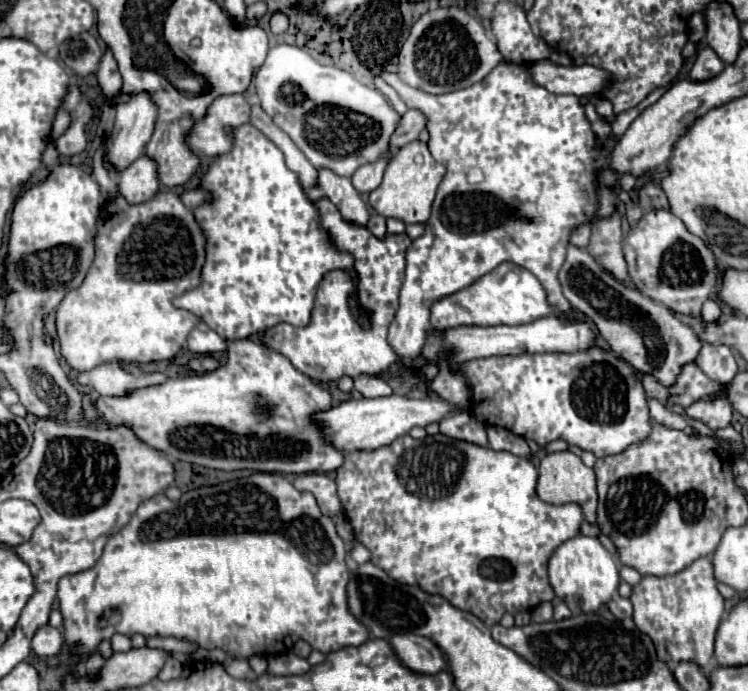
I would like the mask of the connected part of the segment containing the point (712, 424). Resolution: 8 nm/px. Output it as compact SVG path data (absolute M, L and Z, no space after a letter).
M722 394L716 398L704 398L704 400L688 406L686 414L694 420L702 420L712 430L720 430L720 428L724 428L724 422L732 420L732 406L730 406L726 394Z

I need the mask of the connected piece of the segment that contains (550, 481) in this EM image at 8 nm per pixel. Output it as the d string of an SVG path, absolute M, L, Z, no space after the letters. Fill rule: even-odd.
M570 450L564 452L552 452L546 454L538 466L538 496L544 502L550 504L568 504L568 502L576 502L582 506L584 516L588 522L596 522L596 506L598 506L598 494L596 494L596 474L592 468L588 468L580 456L576 456Z

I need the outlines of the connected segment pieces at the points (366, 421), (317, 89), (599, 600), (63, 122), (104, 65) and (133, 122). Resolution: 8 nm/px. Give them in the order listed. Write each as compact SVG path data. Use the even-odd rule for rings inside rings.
M386 396L386 398L356 398L356 400L344 400L342 404L336 404L328 412L320 412L314 416L316 422L324 424L324 436L342 452L350 450L376 450L384 444L390 444L392 440L408 434L414 426L426 428L432 422L444 420L450 412L458 412L454 404L448 404L446 400L418 400L408 396Z
M278 44L254 76L264 112L282 128L316 168L332 168L338 176L352 176L362 164L376 162L388 152L388 140L400 116L380 90L358 82L340 68L318 64L296 46Z
M582 534L570 538L568 542L556 548L548 564L548 576L556 596L568 604L572 614L580 614L580 612L586 614L598 610L602 604L612 600L620 584L618 564L614 556L600 544L598 538L582 536Z
M60 108L60 110L58 110L58 114L56 114L56 120L54 120L52 138L58 138L58 136L62 136L62 134L64 134L64 130L66 130L70 124L72 124L72 114L70 114L68 110Z
M106 50L106 54L102 56L100 70L96 76L98 76L98 82L102 86L102 92L106 92L108 98L116 98L122 94L122 76L118 72L116 60L114 60L110 50Z
M138 92L128 102L118 104L114 130L108 136L106 160L110 160L118 170L124 170L140 158L152 138L156 116L158 108L150 92Z

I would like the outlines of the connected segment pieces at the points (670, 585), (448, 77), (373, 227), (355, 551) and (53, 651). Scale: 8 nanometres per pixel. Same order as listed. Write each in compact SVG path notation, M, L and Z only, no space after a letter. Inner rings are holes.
M700 558L674 576L644 576L632 590L634 624L648 634L656 646L658 658L668 664L696 662L706 668L714 656L714 636L724 616L724 598L716 588L712 560Z
M436 8L424 14L412 28L400 52L398 76L406 84L428 94L446 94L480 82L504 58L486 36L484 26L466 8Z
M374 214L374 216L368 220L366 228L368 228L374 236L382 238L382 236L386 234L386 218L384 218L384 216L380 216L380 214Z
M358 540L356 542L352 542L352 548L350 548L350 556L358 562L358 564L364 564L364 562L368 562L370 560L370 550L366 548L366 546L362 546Z
M42 626L32 638L32 650L38 656L58 656L64 646L64 634L60 628Z

